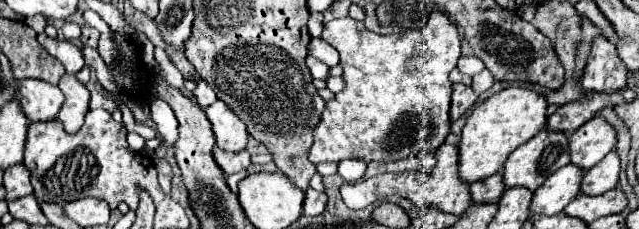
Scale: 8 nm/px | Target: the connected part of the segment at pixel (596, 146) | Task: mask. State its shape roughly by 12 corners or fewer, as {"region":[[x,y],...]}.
{"region":[[597,115],[569,135],[571,163],[587,171],[617,143]]}

